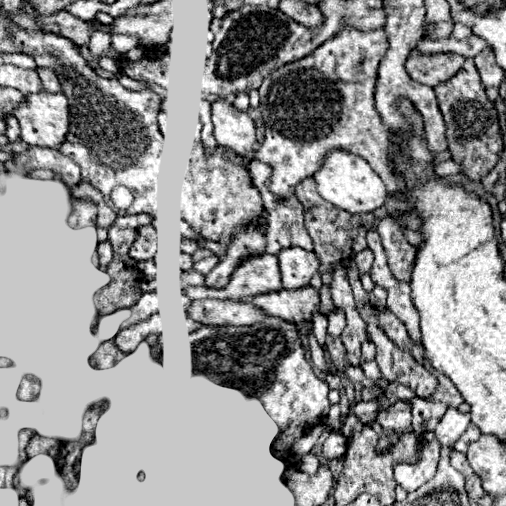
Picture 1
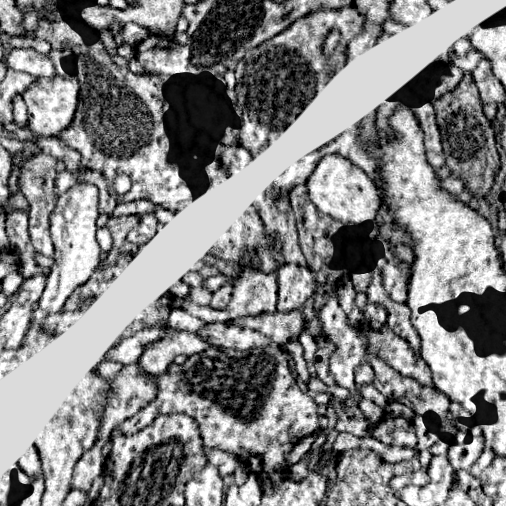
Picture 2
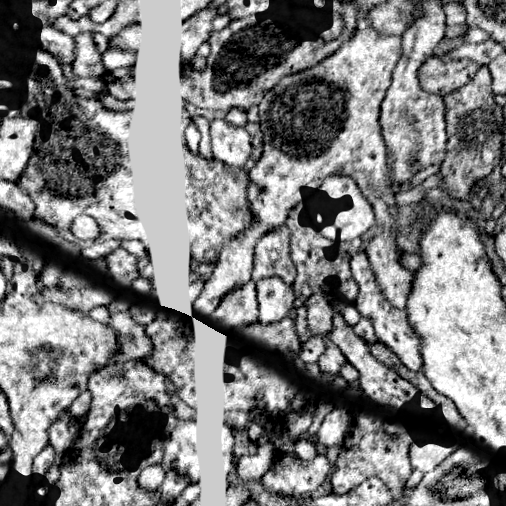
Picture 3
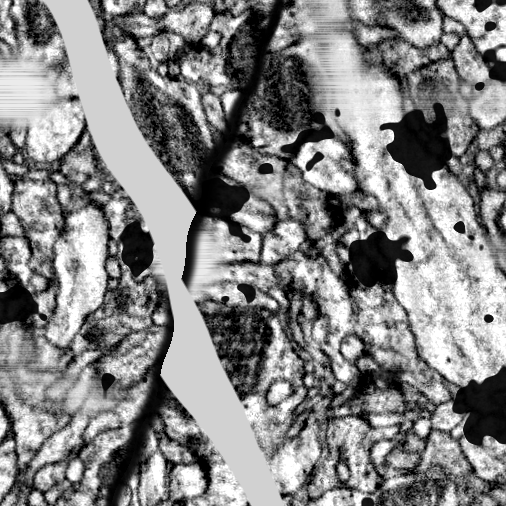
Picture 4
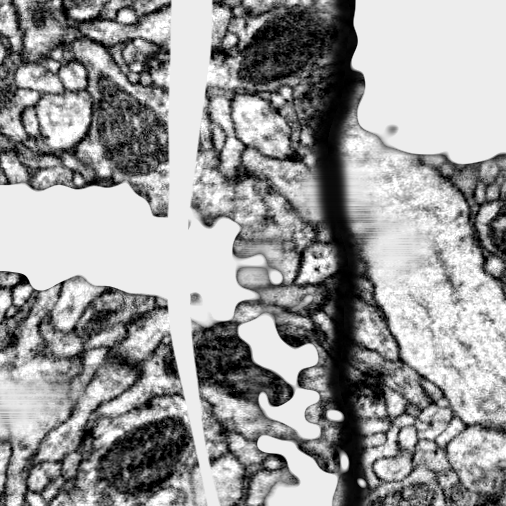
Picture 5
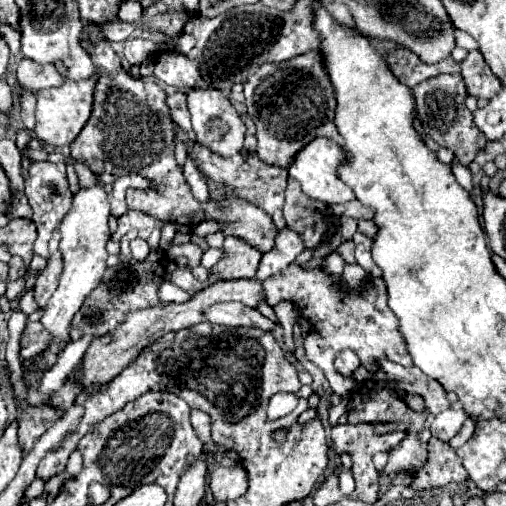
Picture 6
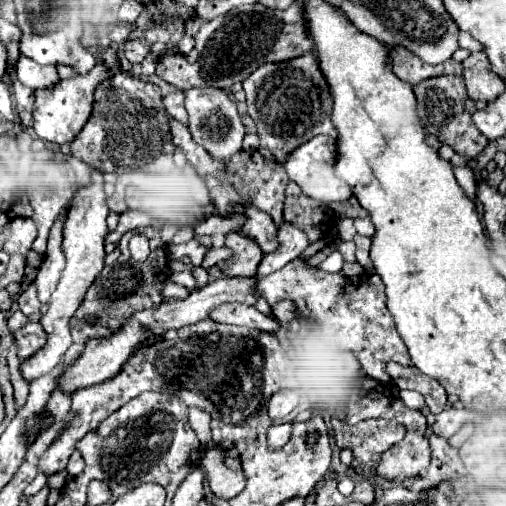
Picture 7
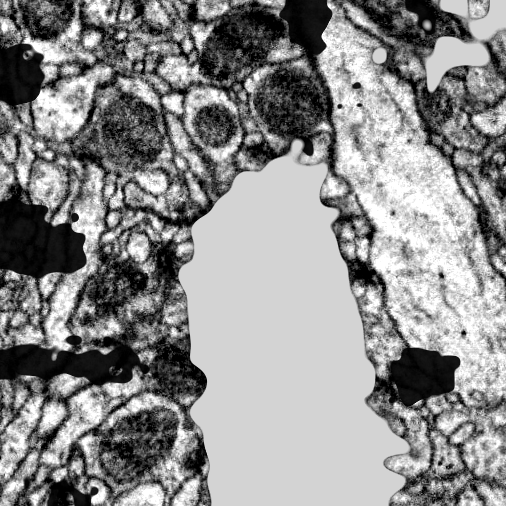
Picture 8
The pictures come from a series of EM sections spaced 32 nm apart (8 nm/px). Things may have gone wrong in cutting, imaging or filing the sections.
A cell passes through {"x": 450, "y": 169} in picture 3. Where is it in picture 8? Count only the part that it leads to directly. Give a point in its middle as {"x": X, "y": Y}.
{"x": 441, "y": 101}

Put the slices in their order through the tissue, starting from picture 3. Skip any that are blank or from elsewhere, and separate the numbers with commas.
3, 1, 2, 5, 4, 6, 7, 8

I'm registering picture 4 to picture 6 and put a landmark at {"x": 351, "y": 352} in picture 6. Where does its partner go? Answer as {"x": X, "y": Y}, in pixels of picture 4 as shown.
{"x": 357, "y": 341}

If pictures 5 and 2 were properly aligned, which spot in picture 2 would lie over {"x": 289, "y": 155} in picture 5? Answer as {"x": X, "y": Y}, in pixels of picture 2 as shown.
{"x": 233, "y": 140}

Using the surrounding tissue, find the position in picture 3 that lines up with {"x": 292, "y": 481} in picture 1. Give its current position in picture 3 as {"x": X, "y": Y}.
{"x": 288, "y": 464}

